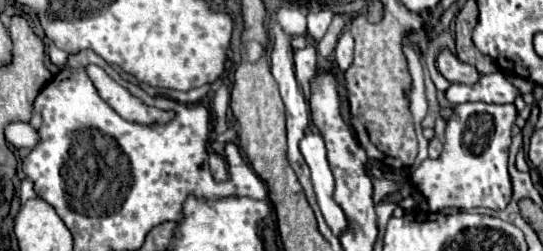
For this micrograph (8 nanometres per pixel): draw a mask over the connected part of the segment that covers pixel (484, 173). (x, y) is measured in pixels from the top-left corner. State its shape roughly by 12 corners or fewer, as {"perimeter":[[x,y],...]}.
{"perimeter":[[455,105],[411,181],[431,211],[505,209],[517,109]]}

